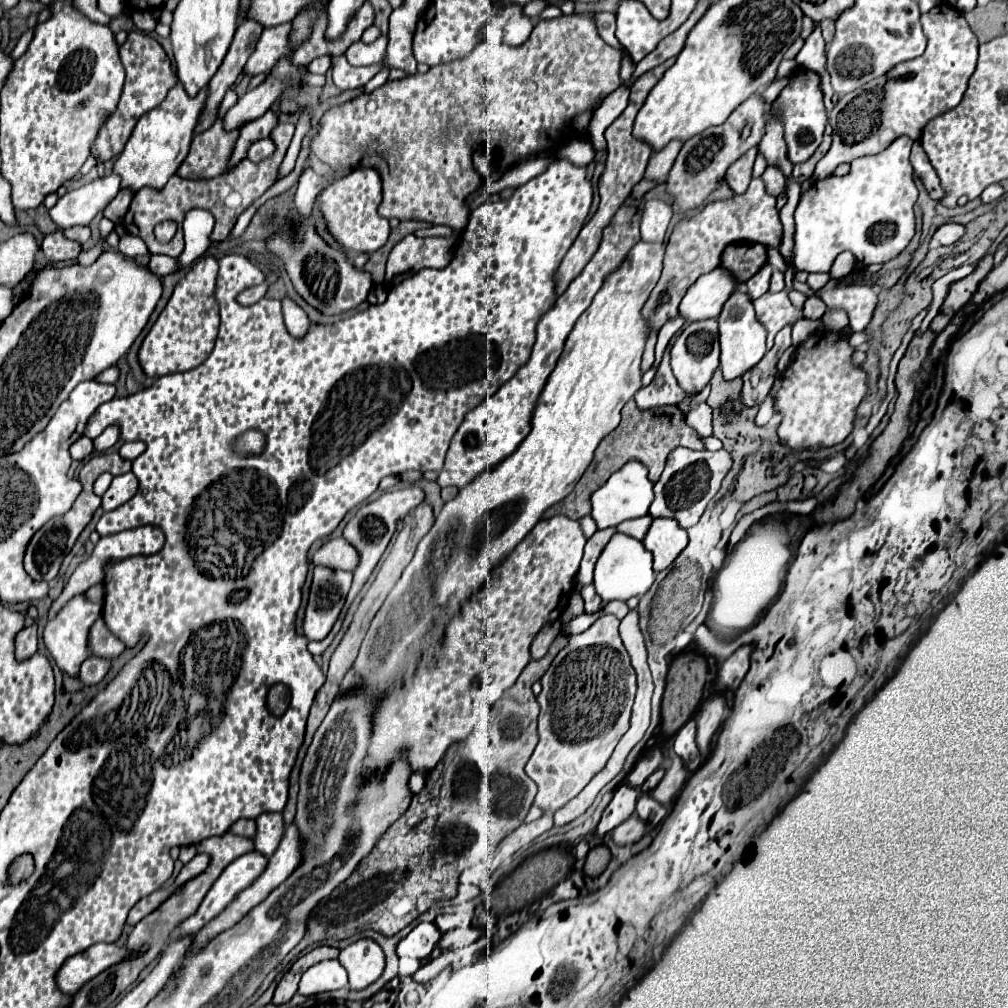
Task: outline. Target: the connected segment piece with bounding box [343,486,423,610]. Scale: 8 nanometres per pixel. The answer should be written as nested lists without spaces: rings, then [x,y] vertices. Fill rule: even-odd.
[[[411,486],[411,488],[403,488],[403,490],[389,490],[385,492],[381,498],[361,506],[357,510],[357,514],[349,520],[349,524],[345,526],[343,530],[343,536],[349,544],[353,544],[353,548],[359,552],[359,564],[357,568],[353,570],[353,584],[351,584],[351,590],[349,590],[349,596],[347,596],[347,604],[345,604],[345,610],[351,606],[353,598],[359,594],[359,590],[363,588],[363,584],[367,582],[367,578],[371,576],[373,568],[377,566],[379,558],[383,556],[387,544],[391,542],[391,536],[395,534],[397,530],[397,524],[399,520],[403,520],[413,508],[417,508],[419,504],[423,502],[423,490],[419,486]]]

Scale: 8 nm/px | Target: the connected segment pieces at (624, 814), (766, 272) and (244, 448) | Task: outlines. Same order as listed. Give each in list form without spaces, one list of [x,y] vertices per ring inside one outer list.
[[[621,784],[615,790],[613,800],[605,808],[601,822],[597,826],[597,834],[607,834],[621,822],[625,822],[633,814],[633,804],[637,804],[637,796],[641,794],[639,788],[629,788],[627,784]]]
[[[765,264],[765,268],[761,268],[761,272],[757,272],[757,276],[749,278],[745,282],[747,286],[747,294],[755,300],[759,296],[763,296],[767,290],[769,290],[769,278],[771,278],[771,266]]]
[[[245,432],[237,440],[237,450],[243,454],[257,454],[263,450],[263,446],[265,446],[265,440],[261,432]]]

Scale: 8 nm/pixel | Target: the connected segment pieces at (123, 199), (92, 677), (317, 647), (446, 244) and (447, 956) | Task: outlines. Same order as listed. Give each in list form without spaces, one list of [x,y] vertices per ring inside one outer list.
[[[121,188],[121,192],[115,196],[115,200],[109,204],[109,208],[105,208],[105,218],[113,220],[115,224],[123,220],[129,204],[131,204],[131,198],[133,198],[133,192],[129,188]]]
[[[91,656],[87,658],[83,664],[81,664],[81,672],[79,672],[79,680],[83,684],[97,684],[109,670],[109,660],[105,658],[97,658],[97,656]]]
[[[337,622],[337,626],[331,630],[331,634],[329,634],[327,638],[323,638],[323,640],[317,640],[317,642],[309,642],[309,652],[311,652],[313,656],[315,656],[315,654],[323,654],[323,652],[327,650],[327,646],[331,644],[331,640],[335,638],[335,634],[337,634],[337,632],[339,632],[339,628],[341,628],[339,624],[341,624],[341,622]]]
[[[405,236],[389,254],[387,282],[399,282],[401,276],[415,274],[423,268],[445,268],[453,256],[457,238]]]
[[[445,950],[445,952],[441,952],[439,958],[429,960],[427,964],[423,964],[415,974],[411,974],[411,978],[413,978],[415,982],[419,982],[419,984],[425,984],[425,982],[433,980],[439,972],[443,972],[443,970],[445,970],[447,966],[451,966],[451,964],[453,964],[453,962],[451,962],[451,952]]]

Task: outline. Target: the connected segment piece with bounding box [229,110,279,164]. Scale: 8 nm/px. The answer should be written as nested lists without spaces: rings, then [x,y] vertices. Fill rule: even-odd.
[[[267,110],[261,118],[247,122],[245,128],[241,130],[239,142],[237,142],[237,146],[235,146],[235,152],[233,152],[229,164],[237,162],[237,160],[243,160],[243,158],[245,158],[245,152],[247,152],[247,148],[249,148],[249,142],[251,142],[253,138],[255,138],[255,140],[257,140],[257,138],[265,138],[267,134],[271,134],[271,130],[273,130],[277,124],[279,124],[279,118],[277,118],[277,114],[275,114],[273,110]]]

